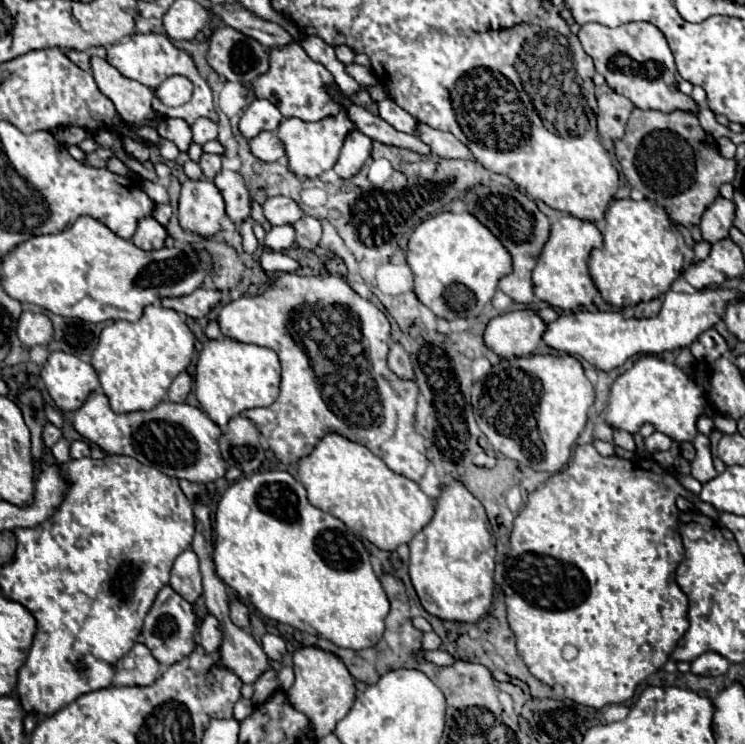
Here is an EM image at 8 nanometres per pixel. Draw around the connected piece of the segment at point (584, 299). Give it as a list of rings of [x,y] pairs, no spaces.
[[[563,215],[551,225],[547,243],[543,245],[537,265],[533,269],[533,293],[541,301],[549,303],[555,309],[573,311],[577,307],[591,307],[597,287],[593,285],[587,271],[587,257],[593,247],[603,245],[603,235],[593,221],[577,219],[573,215]]]

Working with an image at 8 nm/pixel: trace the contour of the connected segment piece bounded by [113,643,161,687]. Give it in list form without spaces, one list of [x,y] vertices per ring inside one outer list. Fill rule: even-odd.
[[[135,643],[127,655],[135,661],[135,669],[129,671],[129,669],[119,667],[117,673],[115,673],[115,679],[113,679],[115,687],[121,687],[121,685],[151,685],[161,675],[161,663],[151,655],[151,651],[145,645]]]

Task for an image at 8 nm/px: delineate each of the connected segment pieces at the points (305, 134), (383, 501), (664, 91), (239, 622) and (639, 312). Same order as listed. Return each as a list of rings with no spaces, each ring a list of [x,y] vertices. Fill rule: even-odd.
[[[343,109],[335,117],[325,117],[317,123],[297,121],[295,117],[283,119],[277,129],[277,137],[281,139],[281,143],[285,147],[285,155],[289,159],[289,163],[287,163],[289,171],[295,175],[309,177],[309,179],[319,177],[323,171],[331,169],[337,163],[337,153],[341,151],[341,145],[343,145],[347,133],[353,129],[355,129],[355,123],[349,119],[347,109]]]
[[[327,433],[309,455],[301,457],[297,473],[311,505],[331,513],[383,551],[393,551],[401,543],[409,543],[433,517],[433,501],[415,481],[393,473],[367,447],[337,433]]]
[[[587,23],[579,31],[579,41],[581,41],[585,53],[595,61],[597,73],[601,73],[607,79],[609,87],[615,89],[619,95],[625,95],[635,107],[655,109],[655,111],[663,111],[663,113],[673,113],[673,111],[681,109],[681,111],[689,111],[689,113],[697,115],[699,105],[689,95],[683,95],[677,89],[677,83],[675,83],[677,69],[675,69],[673,53],[669,49],[665,37],[661,37],[661,31],[655,25],[623,23],[615,29],[609,29],[599,23]],[[619,55],[627,55],[637,65],[629,65],[627,71],[613,69],[611,61]]]
[[[231,599],[229,601],[229,615],[231,615],[231,621],[237,627],[249,629],[249,611],[247,611],[247,607],[239,599]]]
[[[653,299],[653,301],[647,301],[647,303],[639,303],[635,307],[635,317],[655,317],[661,309],[661,301],[659,299]]]

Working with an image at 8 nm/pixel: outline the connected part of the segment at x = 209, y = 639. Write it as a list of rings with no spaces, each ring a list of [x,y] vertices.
[[[205,615],[197,631],[199,631],[199,641],[207,653],[213,653],[217,647],[221,647],[221,629],[219,621],[213,615]]]

